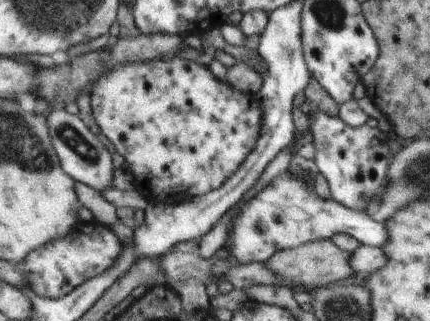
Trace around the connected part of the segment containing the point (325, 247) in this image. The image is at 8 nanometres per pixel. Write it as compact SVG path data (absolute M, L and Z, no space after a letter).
M330 239L315 240L299 244L290 250L276 251L264 262L264 266L278 276L282 285L313 285L324 286L336 280L348 278L354 270L348 264L350 252L341 250Z

